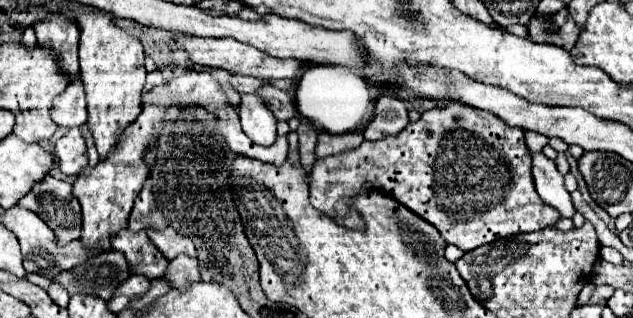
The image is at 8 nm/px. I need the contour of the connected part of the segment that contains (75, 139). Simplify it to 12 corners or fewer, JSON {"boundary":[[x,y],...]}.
{"boundary":[[69,129],[55,145],[55,159],[65,175],[87,167],[83,133]]}

